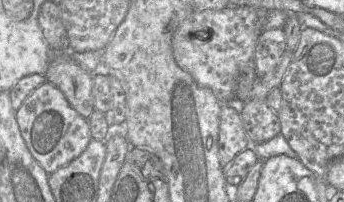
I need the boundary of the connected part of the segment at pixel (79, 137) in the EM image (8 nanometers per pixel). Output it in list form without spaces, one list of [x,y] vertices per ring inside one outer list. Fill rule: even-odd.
[[[47,80],[16,110],[16,119],[27,148],[48,174],[77,158],[92,139],[88,120],[73,109],[59,88]]]

